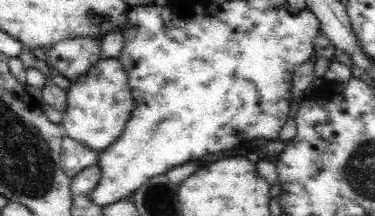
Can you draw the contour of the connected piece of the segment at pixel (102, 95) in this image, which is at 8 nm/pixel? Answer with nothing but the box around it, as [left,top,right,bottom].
[59,57,132,152]

